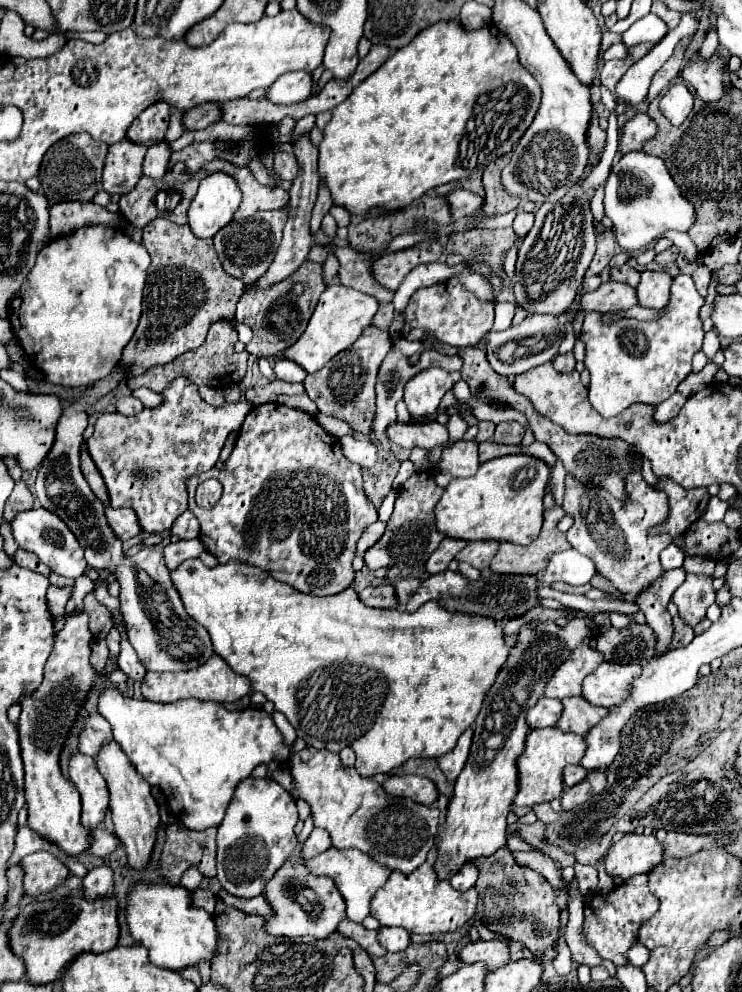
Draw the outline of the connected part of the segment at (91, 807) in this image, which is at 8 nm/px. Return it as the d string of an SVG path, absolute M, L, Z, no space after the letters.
M82 753L72 755L70 759L70 779L78 787L82 797L82 825L86 829L96 829L108 811L108 787L100 775L96 761L88 759Z

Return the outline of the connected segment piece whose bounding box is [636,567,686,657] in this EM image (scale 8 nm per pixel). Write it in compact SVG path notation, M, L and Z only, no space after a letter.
M684 567L666 571L664 579L660 579L660 583L654 583L648 593L638 595L638 599L636 599L638 607L646 615L646 623L654 629L656 657L670 651L674 627L672 627L672 617L666 611L666 605L668 605L672 593L676 591L676 587L680 587L680 583L684 583L684 579L686 579Z

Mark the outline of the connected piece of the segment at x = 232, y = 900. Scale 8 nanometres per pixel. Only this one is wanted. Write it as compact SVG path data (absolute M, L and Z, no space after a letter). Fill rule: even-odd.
M222 889L222 891L218 891L218 897L224 903L228 903L228 905L232 905L232 907L244 911L244 913L256 913L256 915L262 915L264 919L270 919L274 915L274 911L272 911L272 907L270 907L270 903L268 903L264 893L254 897L254 899L244 899L244 897L234 897L234 895L230 895L230 893L226 893Z

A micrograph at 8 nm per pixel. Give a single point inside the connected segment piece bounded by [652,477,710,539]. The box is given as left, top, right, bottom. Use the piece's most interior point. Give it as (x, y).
(685, 506)

